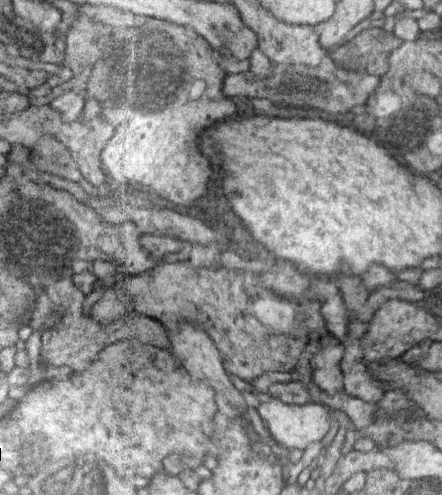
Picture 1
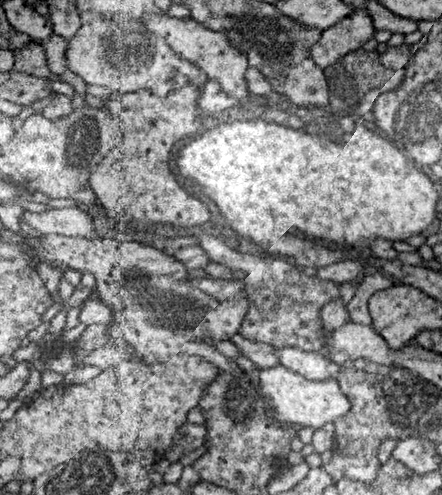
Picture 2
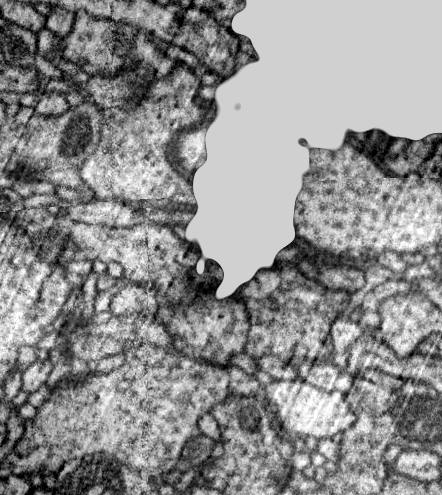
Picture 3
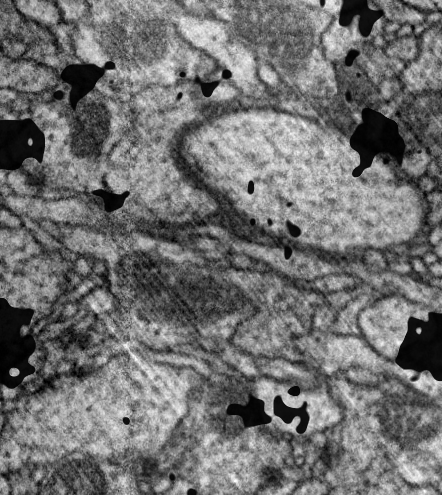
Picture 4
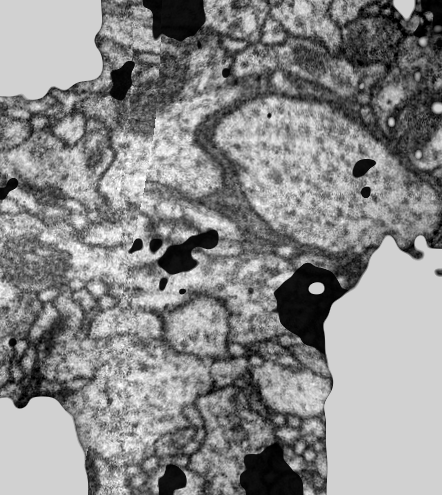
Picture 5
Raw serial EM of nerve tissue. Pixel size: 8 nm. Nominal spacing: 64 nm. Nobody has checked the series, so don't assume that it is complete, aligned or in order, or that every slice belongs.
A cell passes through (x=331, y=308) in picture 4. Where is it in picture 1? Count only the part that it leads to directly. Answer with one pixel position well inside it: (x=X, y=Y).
(x=326, y=367)

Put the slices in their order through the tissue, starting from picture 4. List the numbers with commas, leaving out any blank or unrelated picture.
4, 2, 3, 5, 1

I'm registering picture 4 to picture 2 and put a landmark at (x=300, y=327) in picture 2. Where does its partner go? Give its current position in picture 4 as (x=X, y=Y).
(x=290, y=338)

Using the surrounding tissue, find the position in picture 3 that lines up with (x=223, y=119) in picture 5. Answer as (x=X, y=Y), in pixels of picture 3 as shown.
(x=197, y=135)

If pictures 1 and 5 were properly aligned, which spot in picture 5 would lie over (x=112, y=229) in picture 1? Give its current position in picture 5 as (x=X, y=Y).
(x=113, y=251)

